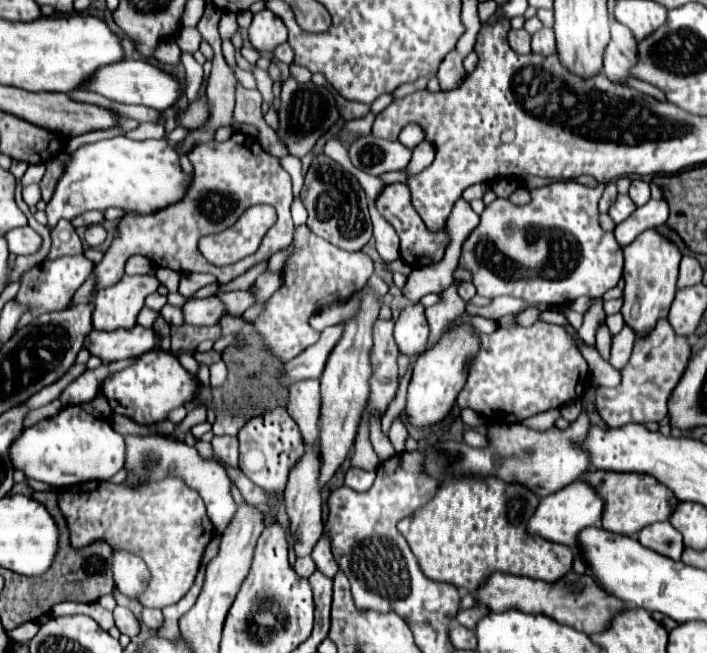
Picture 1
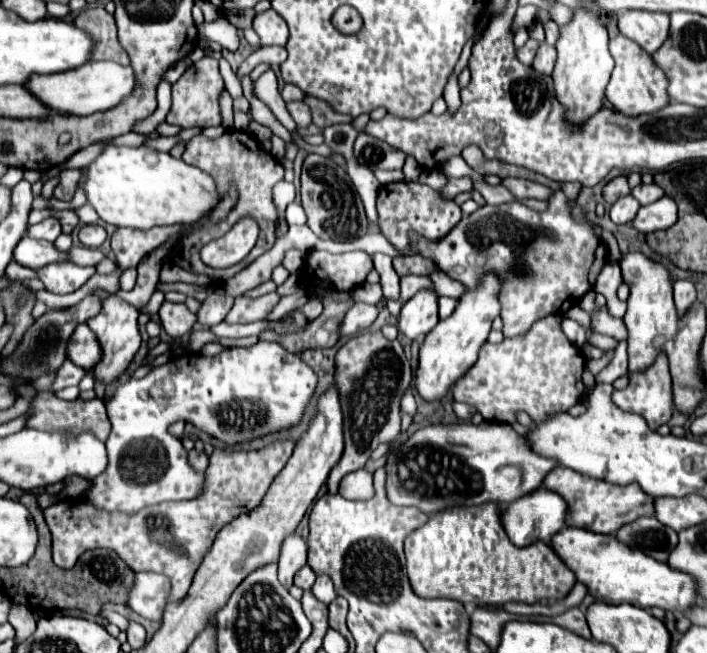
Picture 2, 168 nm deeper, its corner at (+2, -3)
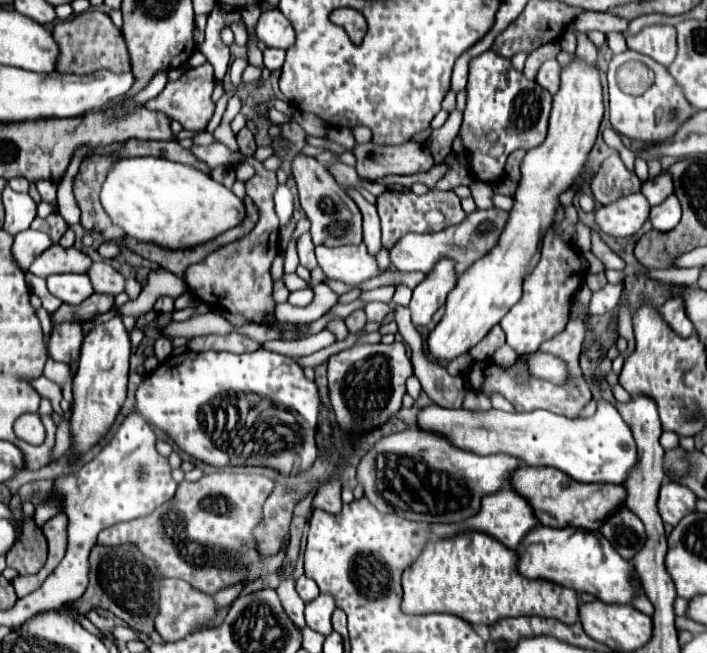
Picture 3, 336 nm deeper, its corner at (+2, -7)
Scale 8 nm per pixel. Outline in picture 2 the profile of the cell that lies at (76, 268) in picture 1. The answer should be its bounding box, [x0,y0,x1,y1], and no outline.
[38,261,96,295]

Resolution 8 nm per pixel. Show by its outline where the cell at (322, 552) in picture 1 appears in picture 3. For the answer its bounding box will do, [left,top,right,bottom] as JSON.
[306,595,336,637]

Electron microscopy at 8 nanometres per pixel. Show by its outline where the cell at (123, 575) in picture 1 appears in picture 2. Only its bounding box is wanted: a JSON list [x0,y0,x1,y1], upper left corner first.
[128,571,170,621]

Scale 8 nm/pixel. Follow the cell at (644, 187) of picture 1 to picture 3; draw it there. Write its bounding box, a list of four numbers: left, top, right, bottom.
[642,171,672,205]

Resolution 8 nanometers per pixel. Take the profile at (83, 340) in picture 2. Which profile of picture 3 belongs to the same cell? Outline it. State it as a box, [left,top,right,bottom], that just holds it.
[48,321,82,363]

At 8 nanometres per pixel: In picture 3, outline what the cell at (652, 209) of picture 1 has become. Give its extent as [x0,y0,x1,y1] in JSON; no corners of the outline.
[650,195,682,231]

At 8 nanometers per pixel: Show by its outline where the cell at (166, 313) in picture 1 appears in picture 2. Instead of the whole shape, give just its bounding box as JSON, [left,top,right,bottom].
[158,301,196,339]

